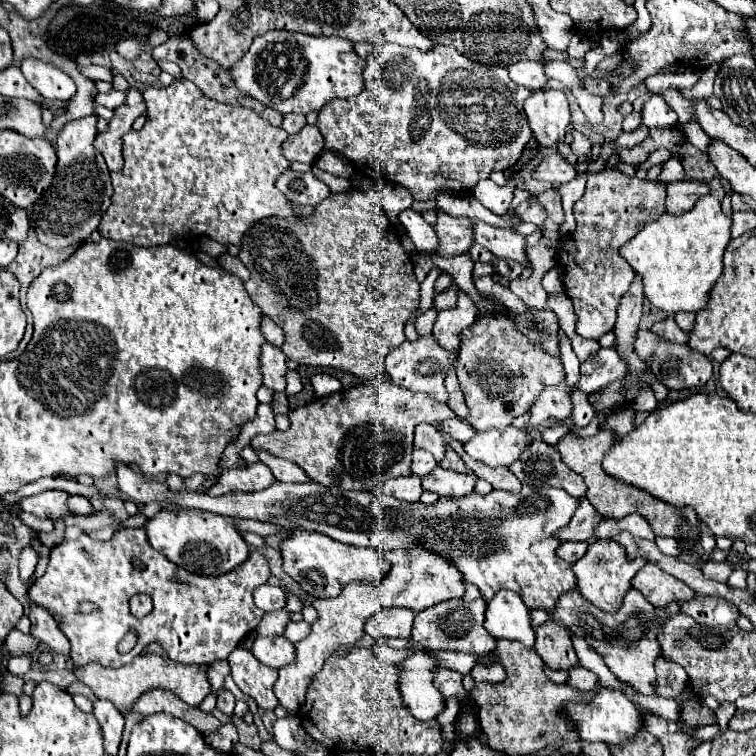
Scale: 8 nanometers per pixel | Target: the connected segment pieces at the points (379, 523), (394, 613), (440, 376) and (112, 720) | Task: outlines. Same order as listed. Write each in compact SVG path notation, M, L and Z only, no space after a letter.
M117 464L117 480L119 480L119 490L129 496L135 504L147 504L147 502L157 502L163 510L173 506L185 508L185 510L207 510L219 516L227 518L253 518L261 522L271 522L281 528L293 530L311 530L311 532L321 532L329 536L331 540L351 544L351 546L371 546L377 550L397 550L397 548L409 548L409 544L425 544L427 548L433 548L435 552L441 552L447 556L463 574L465 582L477 584L483 600L491 600L497 590L513 590L521 594L525 606L529 610L545 610L553 612L557 598L563 592L569 592L575 588L575 574L571 566L565 560L559 560L555 554L555 548L559 542L551 538L561 526L569 524L571 516L577 510L579 498L569 496L561 488L533 488L533 486L523 486L519 494L503 492L503 490L493 490L487 496L481 496L477 492L471 492L461 498L439 498L435 504L427 506L421 502L401 502L393 496L373 496L369 492L355 492L355 490L343 490L335 486L321 486L317 482L307 482L307 484L285 484L285 482L275 482L269 488L261 492L227 492L223 496L209 496L203 492L187 492L187 490L171 490L165 482L155 482L151 478L145 478L143 474L133 472L125 464Z
M383 608L369 618L365 632L377 640L381 638L409 638L415 612L407 608Z
M433 334L429 336L419 336L417 342L403 342L399 348L393 348L393 352L389 352L387 356L387 372L391 376L391 382L407 388L407 390L415 390L415 392L425 392L431 398L435 398L437 402L447 402L447 390L445 390L445 374L449 370L449 366L453 364L453 354L447 352L445 348L441 348L437 344L437 340L433 338Z
M95 700L93 704L93 714L99 720L101 728L103 728L103 736L105 736L105 752L107 754L117 754L119 742L121 742L121 734L123 734L123 724L125 718L121 712L117 712L117 708L109 702L109 700Z

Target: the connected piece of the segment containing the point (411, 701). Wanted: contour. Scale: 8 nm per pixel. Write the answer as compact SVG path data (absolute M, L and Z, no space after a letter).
M409 644L411 654L397 664L397 668L401 670L399 674L399 688L401 688L401 700L407 708L409 714L413 714L417 720L435 720L443 710L445 710L445 702L447 698L433 686L433 678L435 678L435 670L439 670L439 662L425 650L425 648L417 648L415 644Z

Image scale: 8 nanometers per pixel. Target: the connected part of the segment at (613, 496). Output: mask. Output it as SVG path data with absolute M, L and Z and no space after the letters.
M601 430L595 436L589 438L577 438L573 434L567 434L565 438L559 440L557 450L561 454L561 460L579 476L583 476L585 484L587 484L587 500L593 504L593 508L603 516L603 518L625 518L627 514L637 512L639 516L645 516L649 520L649 526L653 528L653 532L657 536L665 536L665 538L677 538L677 540L685 540L679 542L681 554L689 554L693 550L699 548L699 520L697 514L693 512L693 508L683 508L683 510L673 510L669 508L669 504L645 494L639 488L633 488L631 484L625 484L621 480L613 480L609 474L605 474L605 470L601 468L601 460L603 456L609 452L611 444L613 444L613 434L609 430Z

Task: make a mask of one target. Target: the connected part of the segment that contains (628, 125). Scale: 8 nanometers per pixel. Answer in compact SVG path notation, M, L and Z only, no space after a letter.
M643 94L634 101L633 114L625 116L623 132L633 132L641 124L641 106L645 104L647 98L649 98L649 94Z

